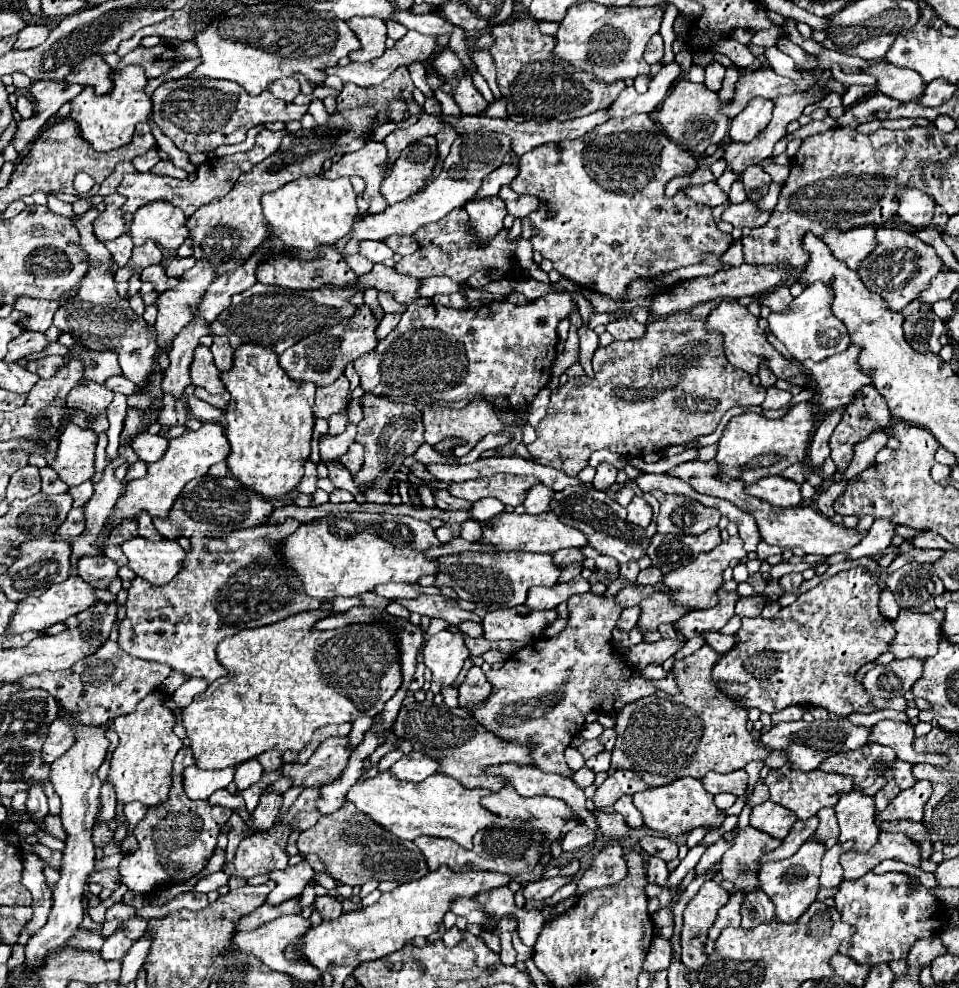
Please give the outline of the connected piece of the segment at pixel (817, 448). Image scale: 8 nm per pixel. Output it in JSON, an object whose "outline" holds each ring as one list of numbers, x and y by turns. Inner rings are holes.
{"outline":[[833,410,833,412,829,412,829,414,827,414,827,420,819,424,819,428,815,430,813,438,809,440,807,460,809,460,809,464,811,464,815,470,819,470,819,468,823,466,823,462,829,458,827,440,829,440,829,436,831,436,831,432,835,430,835,426,839,424,841,414,843,414,843,410,837,410,837,412]]}

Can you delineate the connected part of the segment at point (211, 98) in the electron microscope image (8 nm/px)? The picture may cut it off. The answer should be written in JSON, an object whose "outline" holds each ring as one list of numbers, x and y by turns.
{"outline":[[179,78,163,82,151,96,153,102,153,120,163,130,173,144,187,152,213,152,221,144,237,144,245,140,249,128,267,122,289,122,301,120,309,106,297,106,293,102,283,102,271,92,261,92,259,96,247,94,239,84,229,80,211,80,211,78]]}

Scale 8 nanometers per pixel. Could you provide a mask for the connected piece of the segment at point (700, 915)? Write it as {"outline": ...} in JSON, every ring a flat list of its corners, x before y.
{"outline":[[705,880,693,900,689,900,683,914,685,926,681,932,681,960,689,970,701,968,707,956,713,952,713,940,709,940,707,930,727,898,727,890,723,890,713,880]]}

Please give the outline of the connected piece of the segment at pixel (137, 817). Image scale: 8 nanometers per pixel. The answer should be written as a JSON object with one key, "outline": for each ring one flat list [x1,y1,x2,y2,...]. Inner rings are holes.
{"outline":[[133,801,127,803,124,807,124,814,129,821,129,827,127,829,127,834,133,834,134,827,146,814,147,807,141,804,139,801]]}

